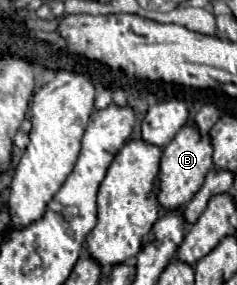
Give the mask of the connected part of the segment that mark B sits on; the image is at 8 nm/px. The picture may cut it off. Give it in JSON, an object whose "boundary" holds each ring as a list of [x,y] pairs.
{"boundary":[[[184,126],[174,140],[162,150],[162,160],[160,160],[160,194],[158,194],[158,204],[166,212],[176,212],[182,210],[192,196],[200,190],[200,184],[204,182],[206,172],[212,168],[212,146],[208,144],[208,136],[196,136],[196,130],[192,126]]]}

